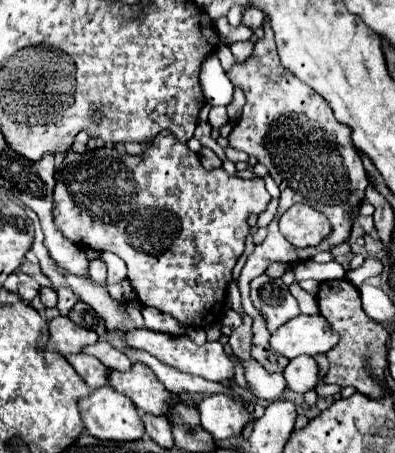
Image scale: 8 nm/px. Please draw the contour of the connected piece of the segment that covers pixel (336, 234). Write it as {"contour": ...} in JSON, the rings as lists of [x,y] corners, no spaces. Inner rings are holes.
{"contour":[[[267,22],[263,30],[265,30],[265,36],[263,40],[255,44],[251,58],[235,64],[229,72],[231,82],[243,88],[247,104],[243,106],[243,112],[227,140],[229,140],[229,146],[243,150],[249,156],[255,156],[263,166],[267,166],[271,178],[277,182],[281,190],[279,210],[275,218],[271,220],[271,224],[267,226],[267,238],[247,258],[241,270],[238,286],[242,307],[253,318],[253,348],[251,348],[253,358],[259,360],[269,372],[283,372],[283,368],[289,364],[285,356],[275,354],[273,350],[257,354],[257,322],[263,322],[263,318],[253,308],[250,300],[250,282],[259,274],[263,274],[267,266],[273,262],[297,264],[315,256],[317,252],[331,250],[333,246],[339,246],[345,240],[349,240],[351,226],[353,226],[351,214],[353,214],[353,208],[365,198],[365,188],[369,180],[367,180],[367,172],[363,170],[359,150],[351,142],[351,128],[347,128],[347,124],[337,122],[329,104],[313,88],[297,80],[293,74],[289,74],[281,66],[277,50],[275,50],[275,42],[273,42],[273,32],[267,26]],[[297,202],[307,202],[315,210],[327,214],[327,218],[333,224],[331,236],[315,248],[295,248],[279,232],[277,222],[281,214]]]}

